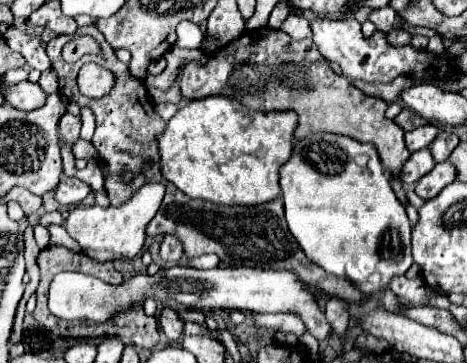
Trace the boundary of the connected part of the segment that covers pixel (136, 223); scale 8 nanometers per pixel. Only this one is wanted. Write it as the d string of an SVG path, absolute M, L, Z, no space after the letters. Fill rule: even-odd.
M148 183L144 187L138 189L138 193L120 207L74 207L68 215L68 219L64 221L64 229L68 231L68 235L72 239L78 241L78 245L82 247L82 251L98 261L98 263L106 263L106 261L116 261L116 259L132 259L136 257L146 241L146 223L156 215L160 203L164 197L164 185L158 183Z

